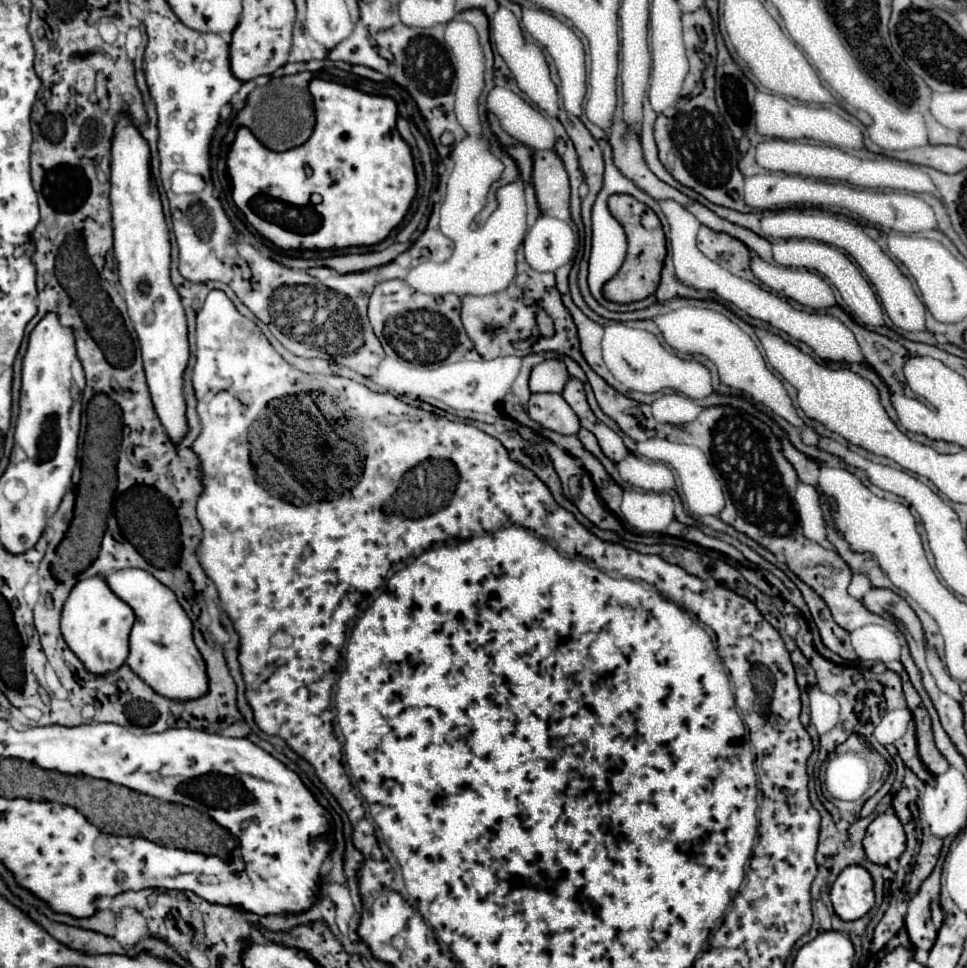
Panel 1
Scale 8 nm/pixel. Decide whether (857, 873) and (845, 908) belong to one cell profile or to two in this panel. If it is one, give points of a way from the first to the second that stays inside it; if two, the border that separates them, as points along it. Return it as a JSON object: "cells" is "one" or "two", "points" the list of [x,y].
{"cells":"one","points":[[850,911]]}

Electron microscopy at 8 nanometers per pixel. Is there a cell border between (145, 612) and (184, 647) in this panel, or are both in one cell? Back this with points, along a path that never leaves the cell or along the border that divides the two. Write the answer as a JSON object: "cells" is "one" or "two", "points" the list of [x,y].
{"cells":"one","points":[[173,619]]}

